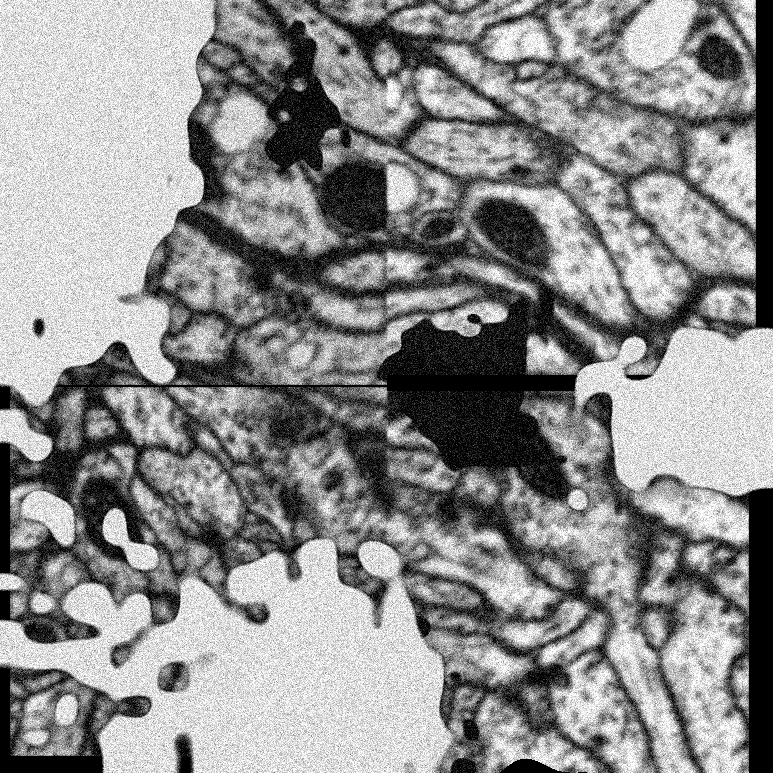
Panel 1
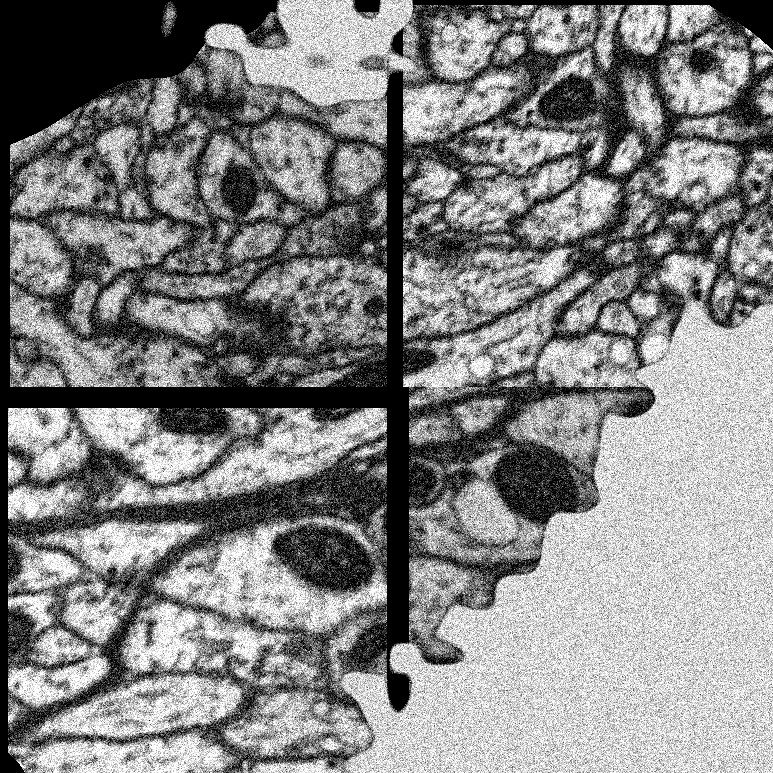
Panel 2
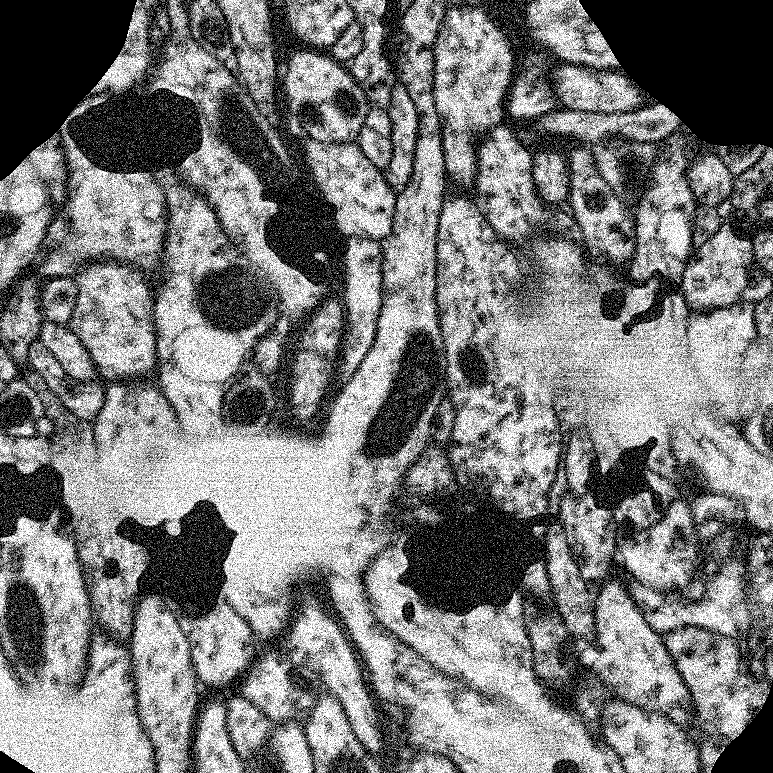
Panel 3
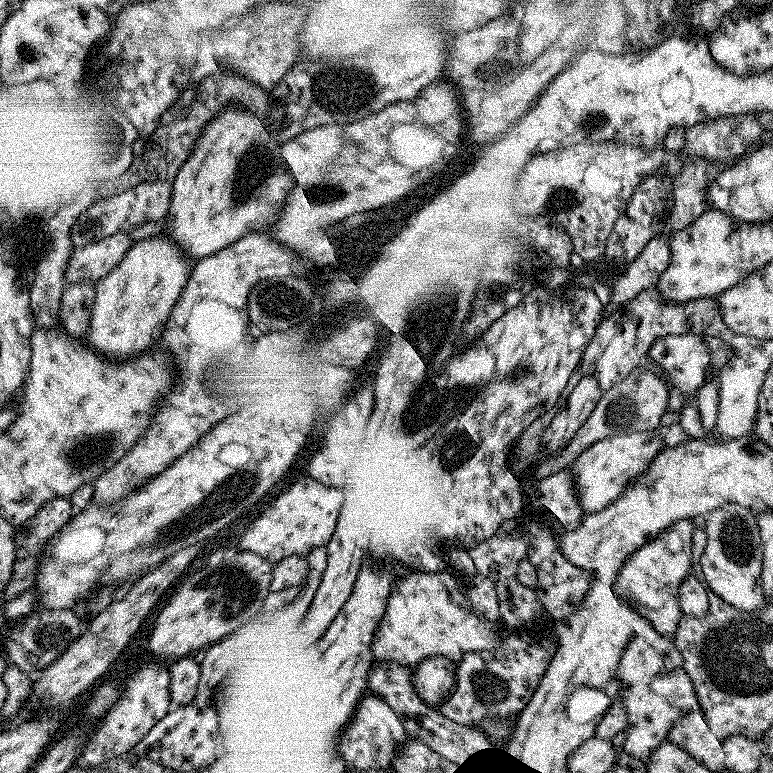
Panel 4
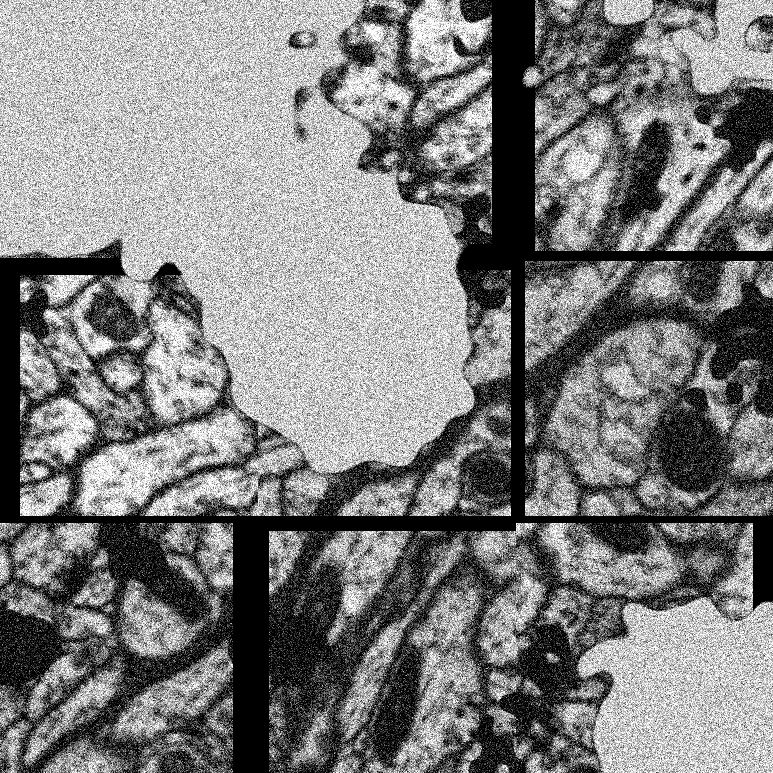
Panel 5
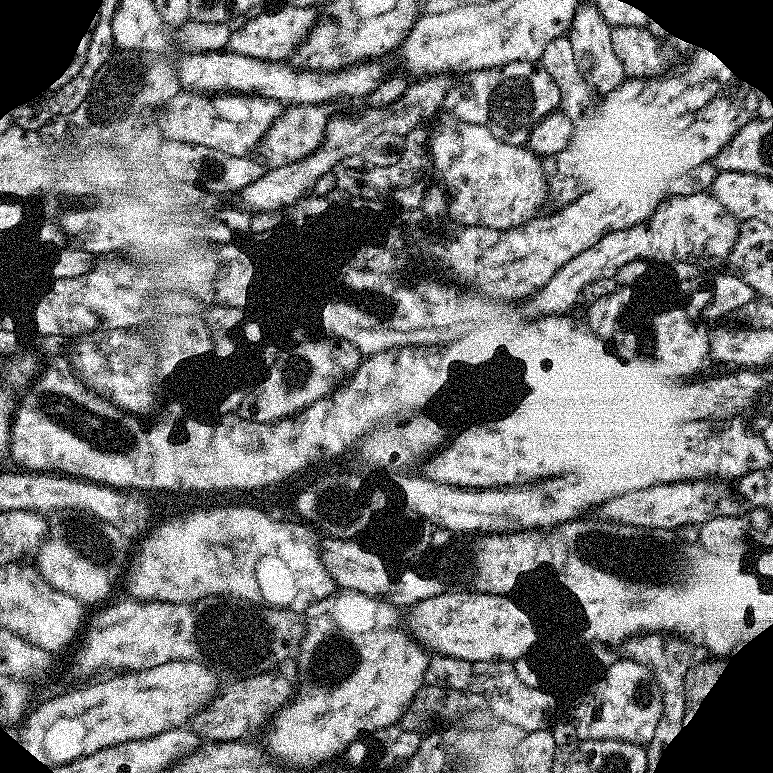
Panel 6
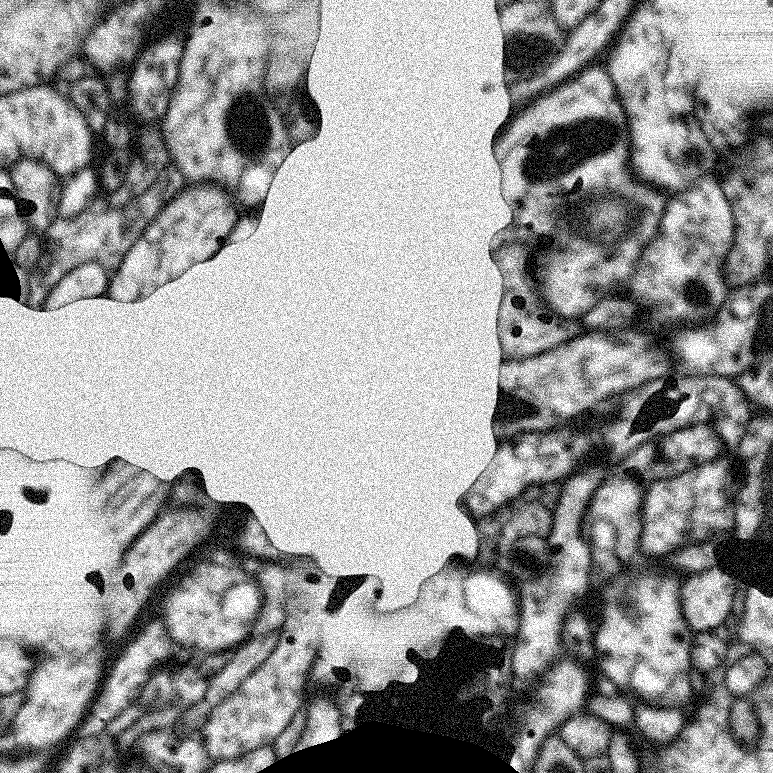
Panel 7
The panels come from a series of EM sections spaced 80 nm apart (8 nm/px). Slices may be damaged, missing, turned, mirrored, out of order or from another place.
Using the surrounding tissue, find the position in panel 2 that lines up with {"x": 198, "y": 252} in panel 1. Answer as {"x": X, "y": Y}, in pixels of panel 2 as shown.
{"x": 624, "y": 386}

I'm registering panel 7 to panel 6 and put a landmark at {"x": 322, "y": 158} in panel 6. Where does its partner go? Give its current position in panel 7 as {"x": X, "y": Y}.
{"x": 569, "y": 516}

